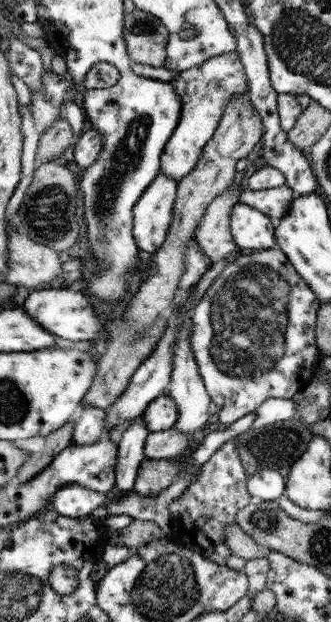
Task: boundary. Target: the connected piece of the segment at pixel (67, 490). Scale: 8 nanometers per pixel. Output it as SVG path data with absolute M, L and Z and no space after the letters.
M77 484L65 485L53 496L51 510L66 518L87 517L95 508L107 504L106 492L99 492Z

